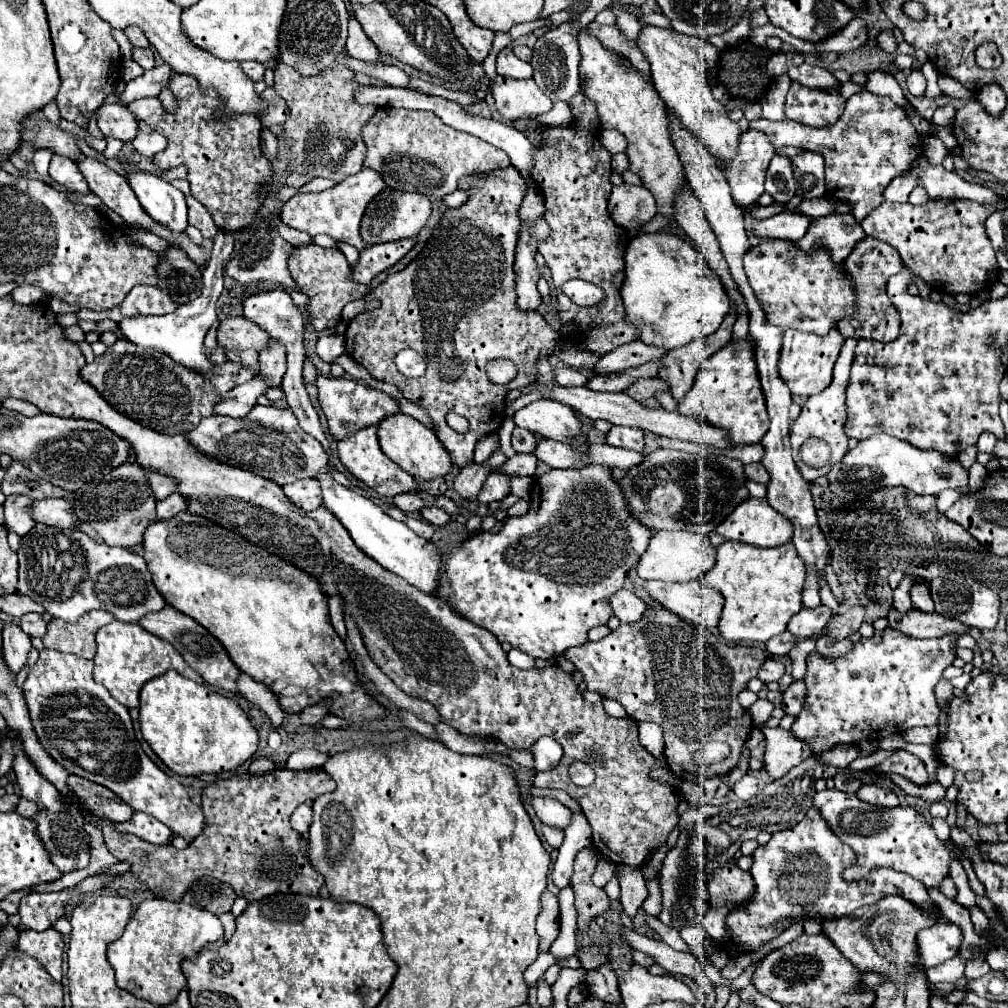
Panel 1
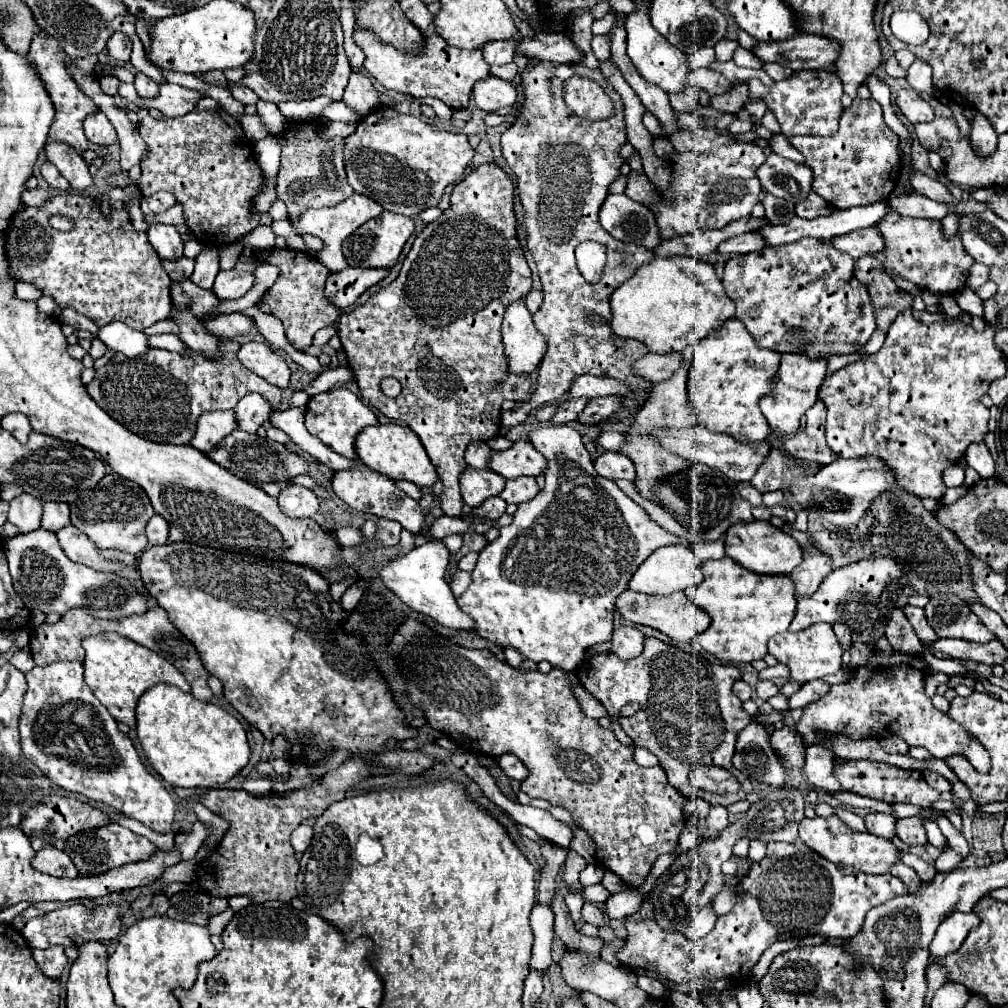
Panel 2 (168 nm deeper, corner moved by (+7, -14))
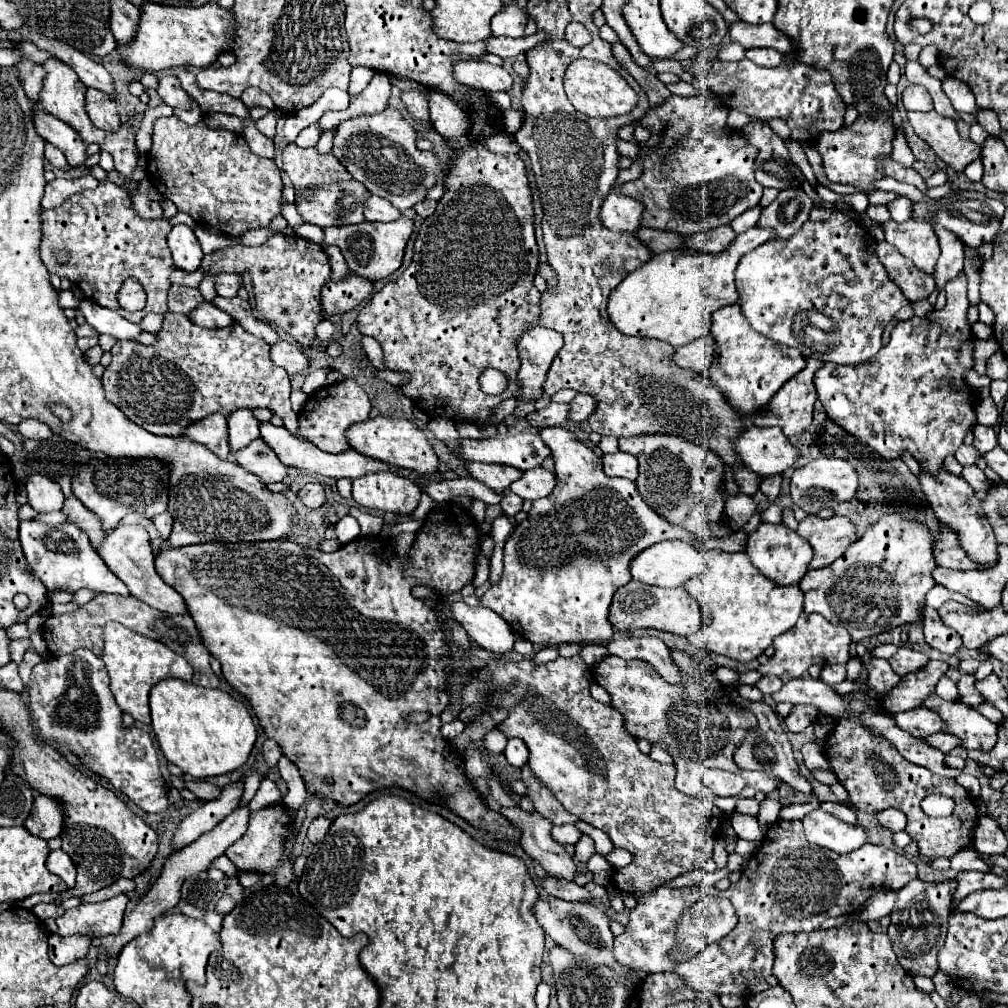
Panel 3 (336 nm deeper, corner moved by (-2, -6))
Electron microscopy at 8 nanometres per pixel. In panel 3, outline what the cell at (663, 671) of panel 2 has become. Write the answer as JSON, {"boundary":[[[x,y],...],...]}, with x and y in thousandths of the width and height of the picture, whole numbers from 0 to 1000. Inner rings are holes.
{"boundary":[[[666,646],[666,650],[668,654],[672,654],[672,660],[676,662],[676,666],[684,670],[684,678],[676,678],[676,682],[668,682],[660,678],[656,670],[652,670],[652,666],[648,666],[644,658],[634,656],[634,654],[620,656],[620,654],[612,654],[604,650],[596,656],[596,660],[588,662],[588,676],[600,682],[600,686],[604,688],[606,699],[620,713],[620,725],[624,725],[624,729],[630,733],[646,735],[646,739],[660,743],[668,751],[670,761],[672,761],[670,777],[678,789],[686,789],[695,795],[701,793],[711,801],[719,801],[717,803],[719,807],[725,807],[725,803],[729,801],[727,793],[729,795],[745,793],[751,785],[757,785],[757,787],[769,785],[773,781],[771,771],[763,771],[761,767],[753,767],[753,765],[737,765],[727,755],[727,747],[739,733],[741,725],[751,721],[749,709],[744,705],[731,705],[731,701],[727,701],[725,697],[719,697],[719,691],[715,691],[713,688],[711,676],[701,668],[697,670],[697,676],[705,680],[705,684],[709,684],[709,689],[705,691],[707,695],[699,693],[697,689],[699,682],[693,678],[695,668],[691,666],[693,656],[680,646]],[[703,761],[719,763],[719,765],[727,765],[735,769],[739,773],[737,787],[733,787],[731,791],[719,793],[719,799],[713,799],[713,791],[701,789],[695,777],[695,769]]]}

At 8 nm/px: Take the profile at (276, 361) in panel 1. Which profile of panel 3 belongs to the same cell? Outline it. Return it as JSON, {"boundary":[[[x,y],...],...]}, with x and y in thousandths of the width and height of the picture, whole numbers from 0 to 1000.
{"boundary":[[[235,406],[231,412],[227,412],[229,447],[241,445],[253,436],[257,436],[257,418],[251,414],[249,406]]]}

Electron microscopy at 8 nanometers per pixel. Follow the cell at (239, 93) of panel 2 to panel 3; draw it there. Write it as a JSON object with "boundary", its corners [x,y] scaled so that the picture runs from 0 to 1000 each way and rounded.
{"boundary":[[[253,86],[243,88],[241,94],[239,94],[239,100],[243,102],[245,108],[249,108],[249,106],[263,106],[267,110],[271,108],[271,100],[267,98],[267,94],[263,94],[261,90],[255,90]]]}

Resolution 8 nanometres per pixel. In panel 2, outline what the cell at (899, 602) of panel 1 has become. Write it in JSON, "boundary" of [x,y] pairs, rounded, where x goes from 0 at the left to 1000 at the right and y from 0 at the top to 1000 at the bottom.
{"boundary":[[[895,604],[883,606],[883,610],[879,614],[877,630],[889,646],[897,646],[897,648],[905,648],[905,650],[913,650],[917,646],[911,630],[905,626],[905,620],[897,612]]]}

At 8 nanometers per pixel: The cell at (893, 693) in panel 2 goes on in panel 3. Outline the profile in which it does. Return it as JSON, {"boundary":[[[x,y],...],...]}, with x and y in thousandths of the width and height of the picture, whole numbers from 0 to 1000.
{"boundary":[[[924,689],[916,701],[928,703],[934,713],[938,713],[943,729],[949,729],[955,735],[957,743],[975,743],[981,745],[989,737],[989,719],[975,711],[969,703],[957,697],[934,697],[930,689]]]}

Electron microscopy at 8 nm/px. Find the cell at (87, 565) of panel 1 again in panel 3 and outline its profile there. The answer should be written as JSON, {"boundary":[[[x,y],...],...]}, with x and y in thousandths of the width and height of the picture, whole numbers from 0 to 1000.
{"boundary":[[[35,515],[21,517],[19,523],[21,543],[23,549],[33,564],[33,568],[45,578],[49,586],[66,584],[66,586],[78,586],[82,582],[98,586],[98,588],[116,588],[126,592],[126,580],[102,559],[102,555],[96,551],[96,547],[90,543],[88,533],[82,525],[78,525],[74,519],[59,519],[59,521],[47,521]]]}

